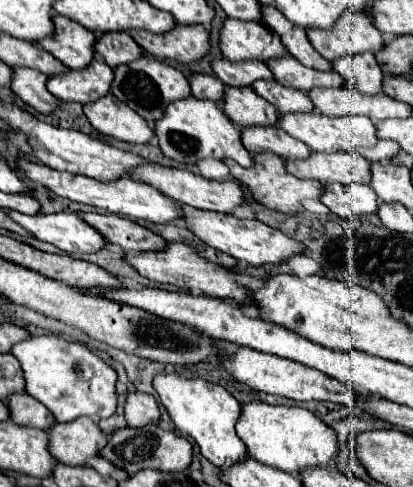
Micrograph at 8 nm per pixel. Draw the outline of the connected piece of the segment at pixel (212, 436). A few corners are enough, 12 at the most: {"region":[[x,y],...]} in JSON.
{"region":[[159,374],[175,428],[225,470],[249,458],[223,386]]}

